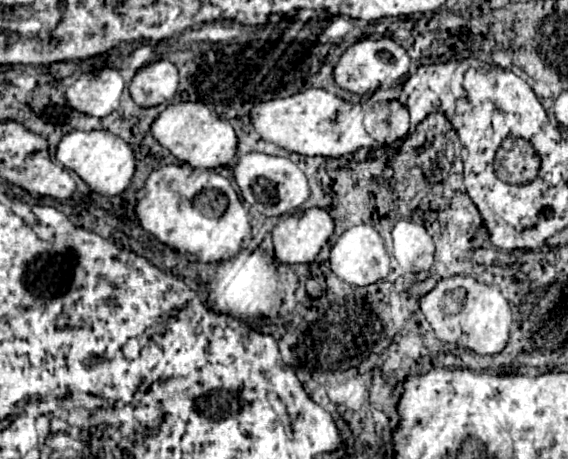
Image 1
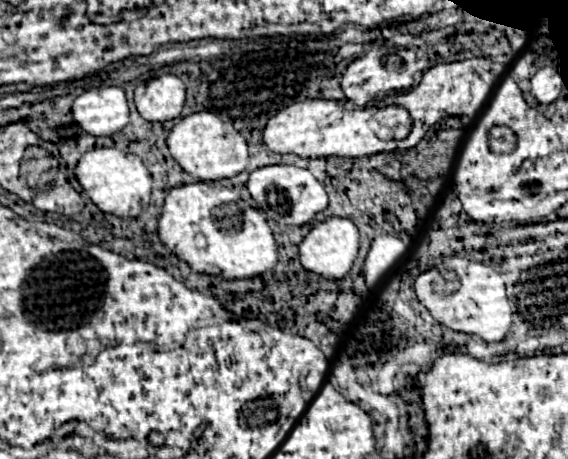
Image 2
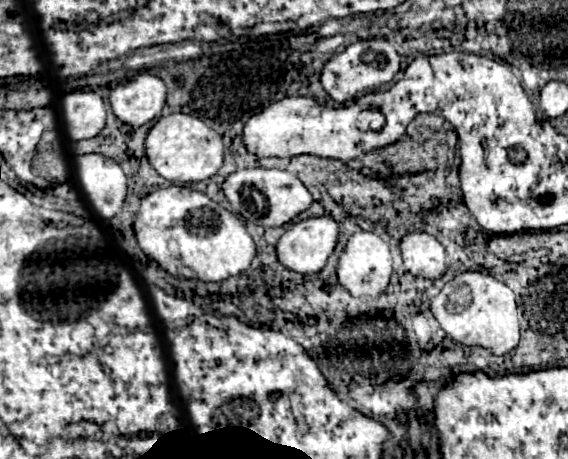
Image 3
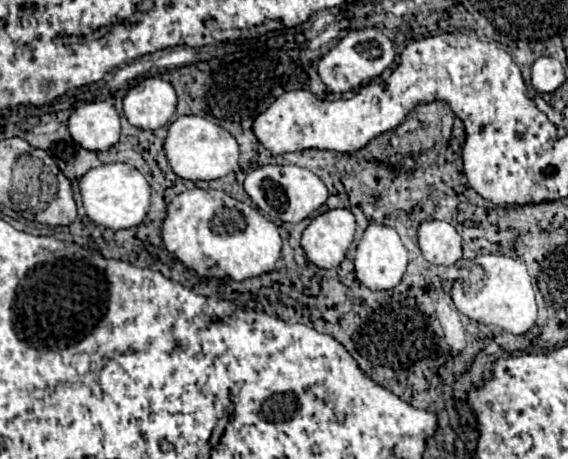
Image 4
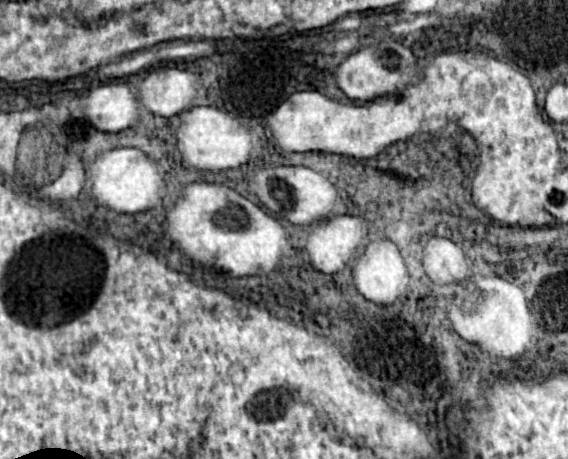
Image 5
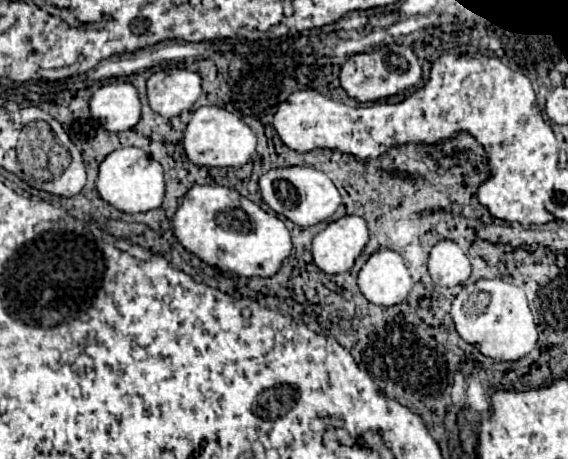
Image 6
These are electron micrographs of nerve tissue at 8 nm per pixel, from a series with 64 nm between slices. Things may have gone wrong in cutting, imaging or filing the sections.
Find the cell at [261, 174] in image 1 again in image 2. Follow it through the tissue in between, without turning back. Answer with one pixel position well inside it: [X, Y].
[296, 194]

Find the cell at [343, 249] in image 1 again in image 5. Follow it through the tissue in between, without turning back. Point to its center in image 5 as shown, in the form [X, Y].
[381, 276]

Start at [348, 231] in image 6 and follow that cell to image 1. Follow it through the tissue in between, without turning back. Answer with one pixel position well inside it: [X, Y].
[299, 238]

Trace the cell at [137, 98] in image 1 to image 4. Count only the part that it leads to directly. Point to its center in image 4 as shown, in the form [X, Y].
[149, 104]

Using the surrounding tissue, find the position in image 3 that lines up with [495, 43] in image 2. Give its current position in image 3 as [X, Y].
[477, 37]

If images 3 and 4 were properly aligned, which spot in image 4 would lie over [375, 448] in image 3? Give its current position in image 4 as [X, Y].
[406, 433]

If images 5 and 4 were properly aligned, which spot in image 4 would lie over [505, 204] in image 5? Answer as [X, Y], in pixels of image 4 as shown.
[501, 183]

